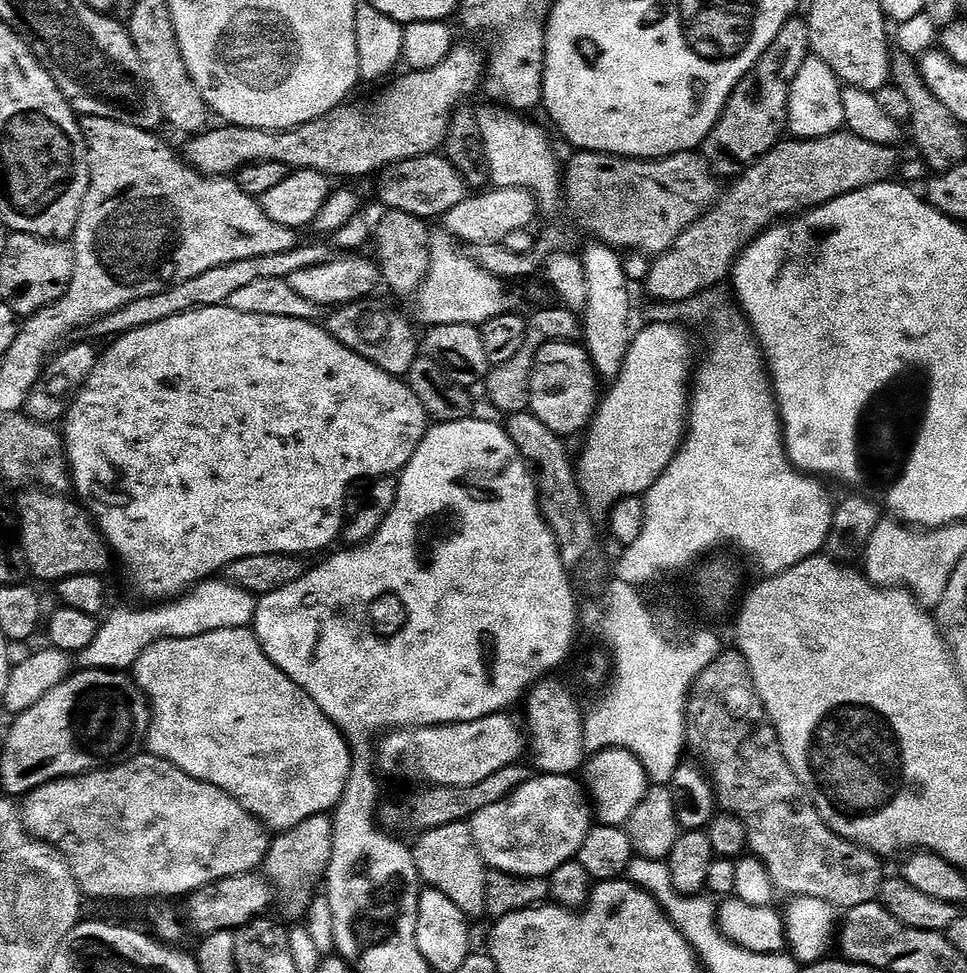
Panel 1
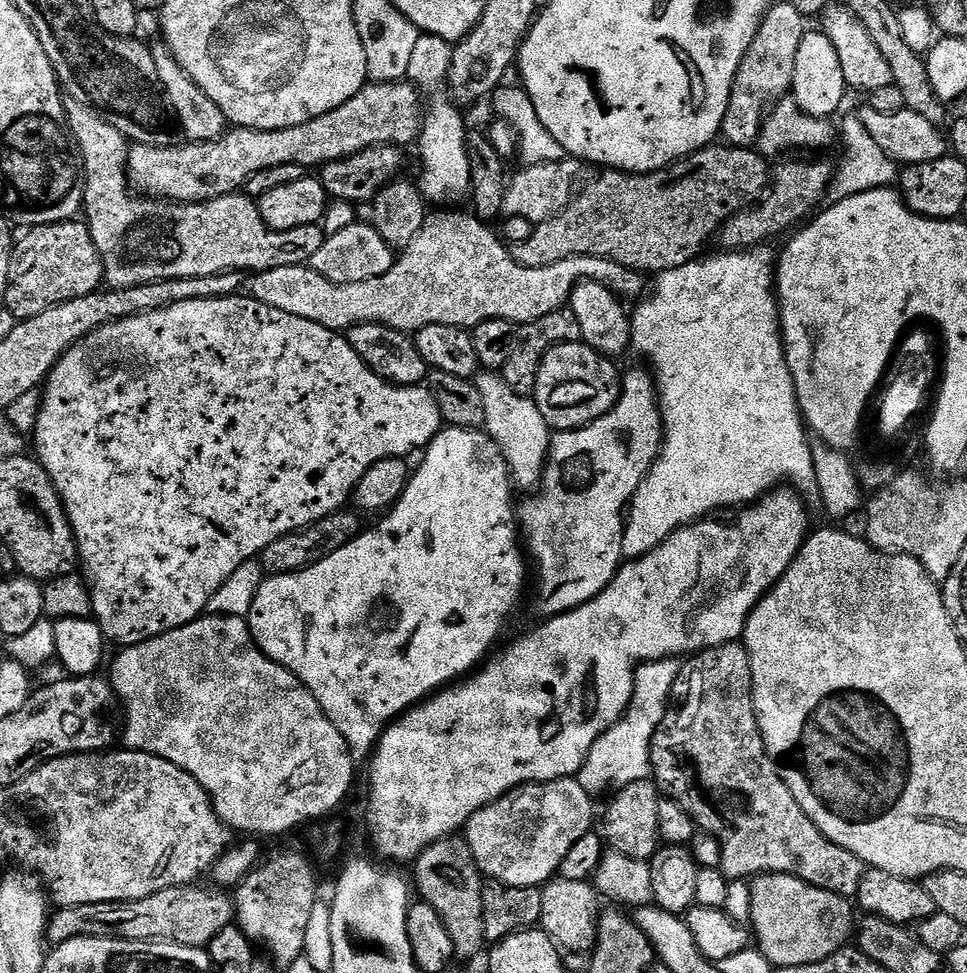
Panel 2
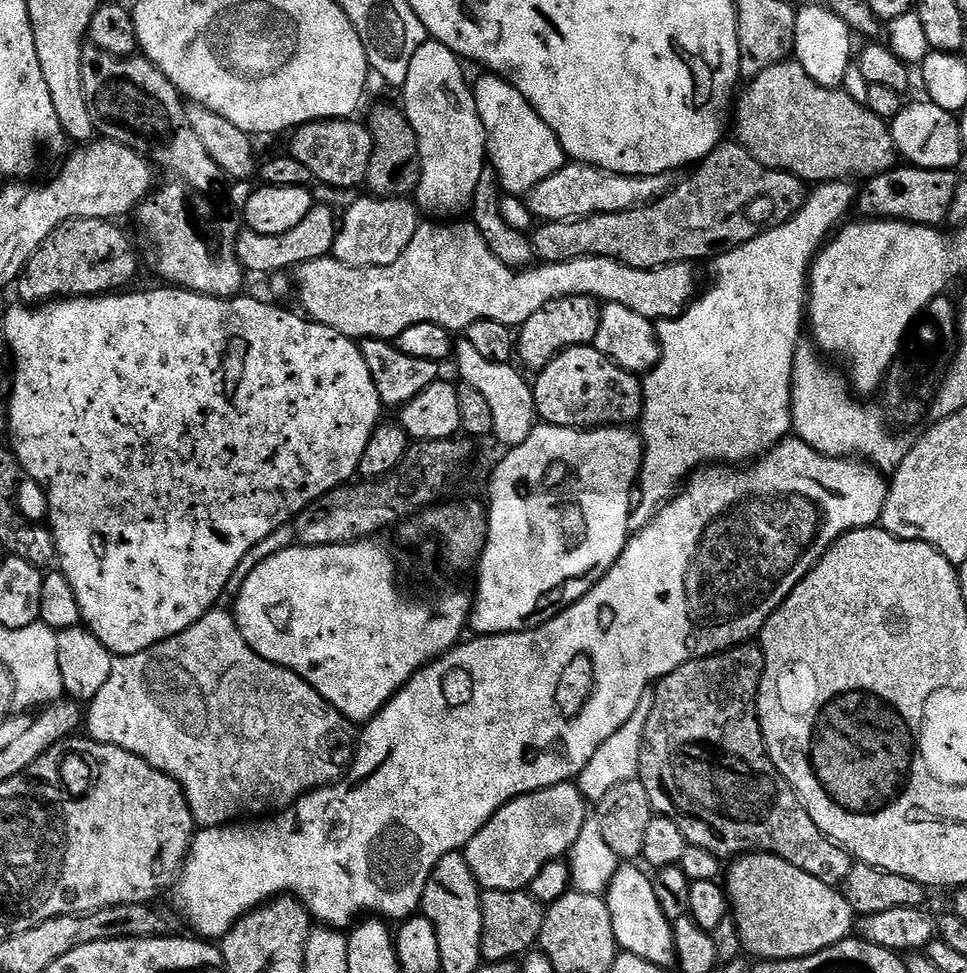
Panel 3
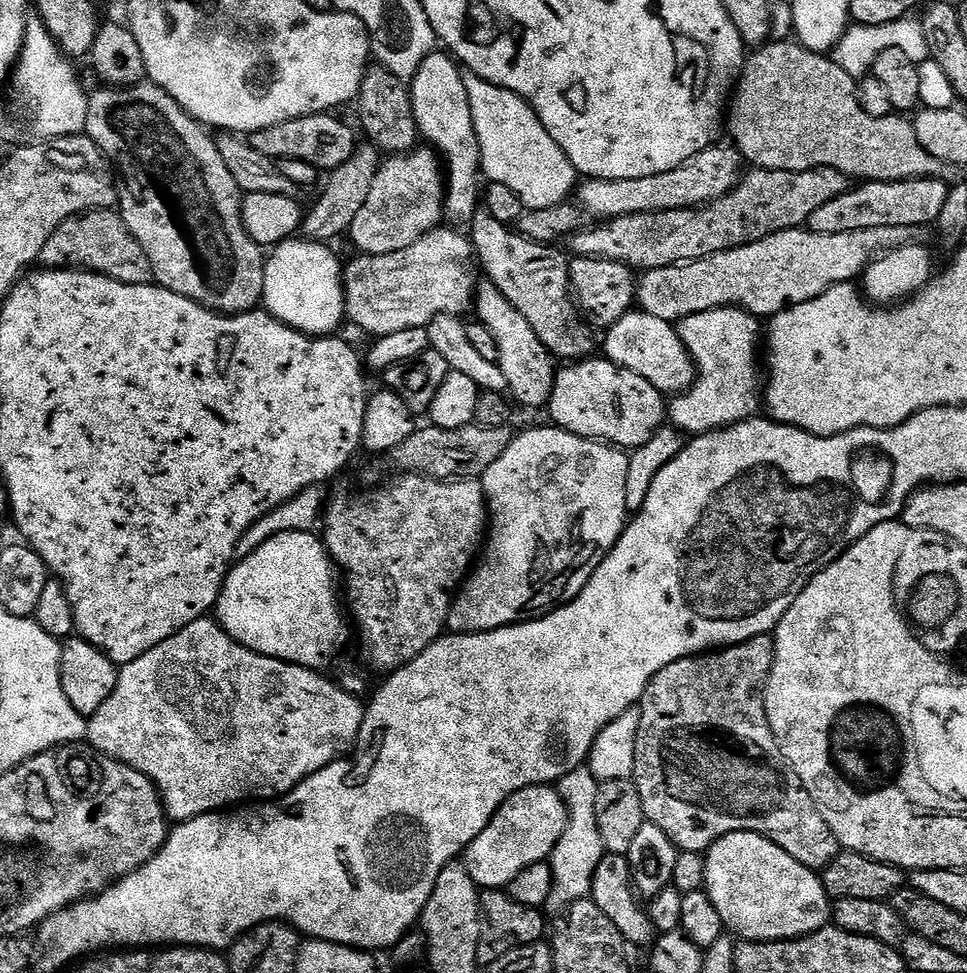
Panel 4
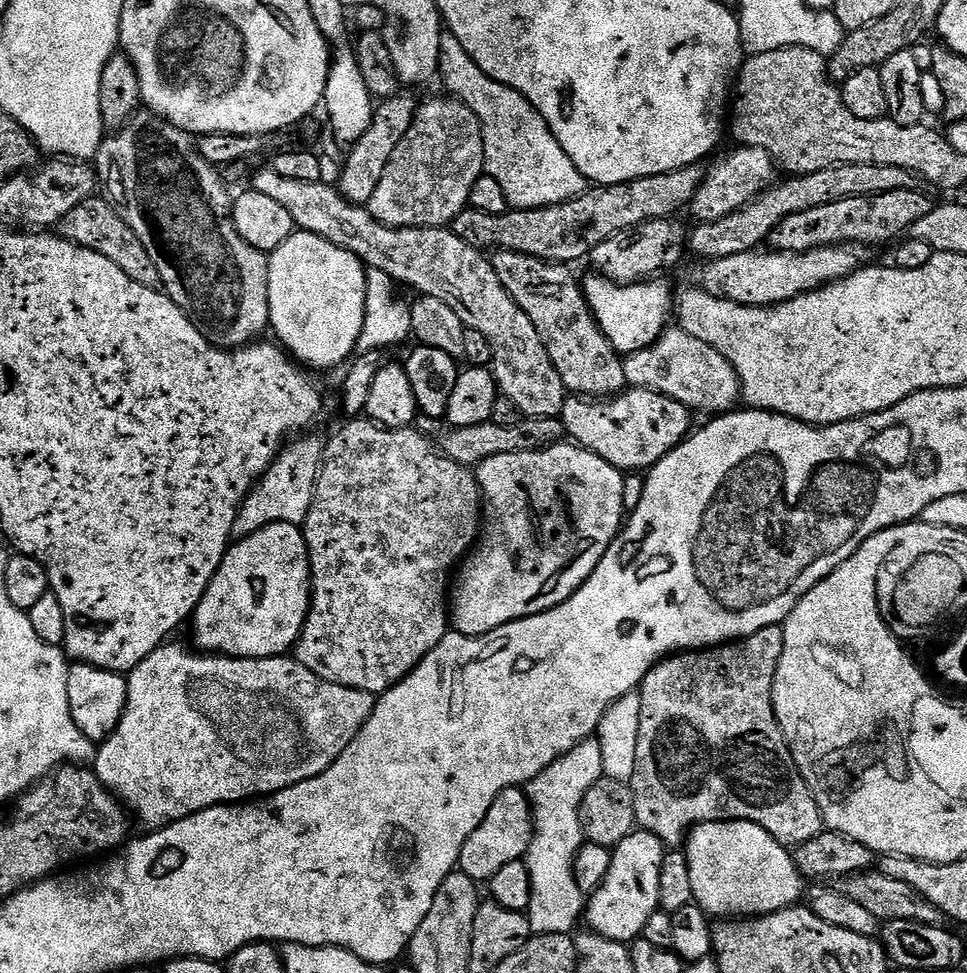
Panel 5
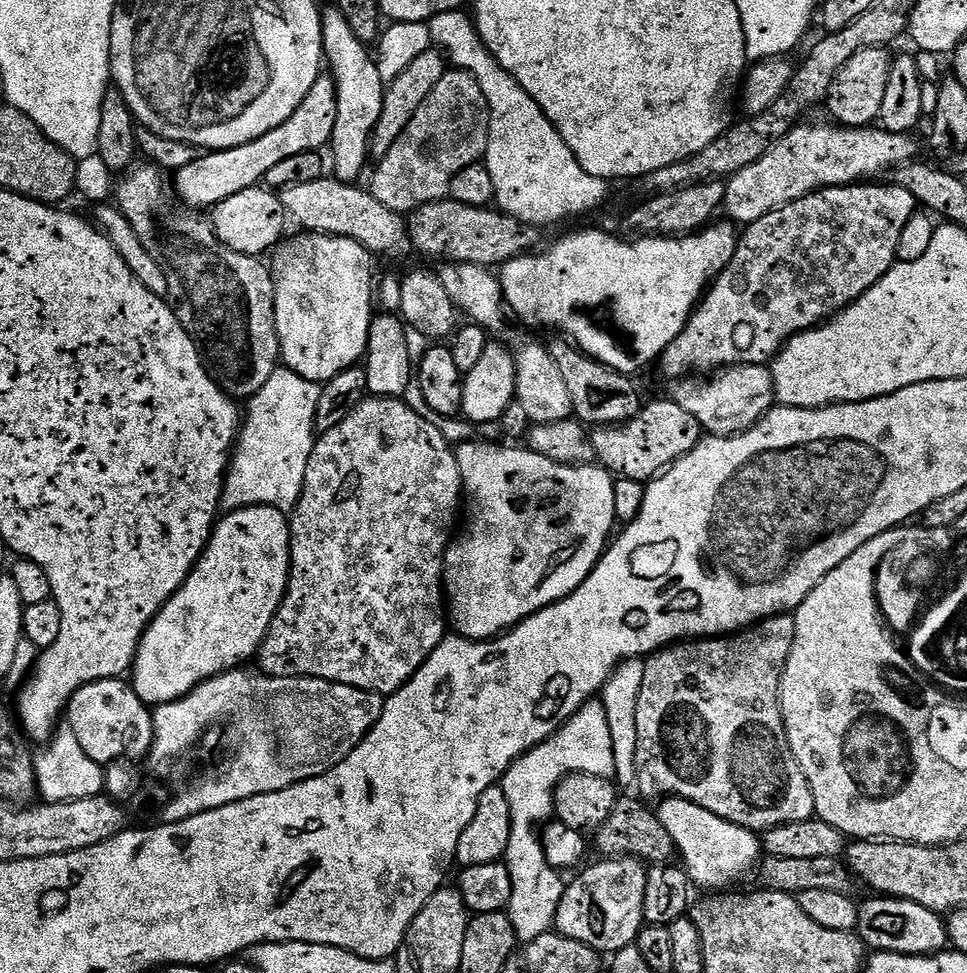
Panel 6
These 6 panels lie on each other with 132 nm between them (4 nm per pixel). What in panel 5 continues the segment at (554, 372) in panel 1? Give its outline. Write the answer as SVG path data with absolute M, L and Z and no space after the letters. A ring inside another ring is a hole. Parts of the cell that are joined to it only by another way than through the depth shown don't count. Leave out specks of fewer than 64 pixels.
M629 387L611 398L569 395L559 415L571 443L598 454L625 474L640 474L666 458L693 431L693 413L682 402L654 390Z

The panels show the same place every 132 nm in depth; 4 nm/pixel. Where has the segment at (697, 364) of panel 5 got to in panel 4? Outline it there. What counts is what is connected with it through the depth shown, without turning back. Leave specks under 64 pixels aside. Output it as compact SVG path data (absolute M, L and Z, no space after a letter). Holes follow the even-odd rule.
M639 310L628 312L602 336L602 352L612 363L626 370L634 370L638 378L646 378L650 386L665 394L687 392L696 381L696 363L686 350L679 331L673 321L654 318L654 314L646 314Z

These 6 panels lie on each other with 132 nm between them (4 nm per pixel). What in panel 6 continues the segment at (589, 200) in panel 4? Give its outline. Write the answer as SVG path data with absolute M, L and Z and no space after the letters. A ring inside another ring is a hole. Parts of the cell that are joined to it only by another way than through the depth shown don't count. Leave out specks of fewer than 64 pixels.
M804 124L791 128L758 162L736 172L724 189L723 211L740 226L758 222L766 214L825 188L842 188L868 182L879 172L899 168L917 159L915 135L885 132L879 126L845 128L828 124Z

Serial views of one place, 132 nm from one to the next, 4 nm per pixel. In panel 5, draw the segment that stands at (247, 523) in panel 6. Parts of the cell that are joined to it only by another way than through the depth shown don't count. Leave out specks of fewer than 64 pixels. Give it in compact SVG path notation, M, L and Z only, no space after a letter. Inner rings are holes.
M278 522L262 526L254 534L229 543L228 553L214 574L206 594L198 602L191 617L195 647L204 654L237 656L238 658L270 658L291 653L312 604L312 567L303 531L295 524Z

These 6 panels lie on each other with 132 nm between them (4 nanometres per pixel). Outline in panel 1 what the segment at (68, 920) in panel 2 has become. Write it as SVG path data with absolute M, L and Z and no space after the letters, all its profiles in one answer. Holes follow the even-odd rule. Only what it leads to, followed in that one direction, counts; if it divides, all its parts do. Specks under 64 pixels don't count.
M256 872L238 874L234 878L222 878L210 886L200 888L187 897L185 908L182 908L189 929L197 932L197 937L203 938L216 931L235 933L247 927L253 920L269 915L268 907L274 904L274 889L263 875Z

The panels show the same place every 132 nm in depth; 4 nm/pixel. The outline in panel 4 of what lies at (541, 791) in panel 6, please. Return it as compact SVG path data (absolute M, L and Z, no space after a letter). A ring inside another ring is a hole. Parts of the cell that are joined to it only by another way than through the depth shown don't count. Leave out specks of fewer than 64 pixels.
M581 766L570 770L558 782L558 791L568 807L568 825L558 838L558 846L554 846L550 857L552 873L554 874L554 886L548 899L546 908L549 913L560 914L568 905L579 900L589 899L592 895L592 883L594 882L594 870L598 870L598 862L602 862L605 850L602 846L602 834L598 834L598 818L596 817L596 799L601 781L594 778L594 774L587 766Z

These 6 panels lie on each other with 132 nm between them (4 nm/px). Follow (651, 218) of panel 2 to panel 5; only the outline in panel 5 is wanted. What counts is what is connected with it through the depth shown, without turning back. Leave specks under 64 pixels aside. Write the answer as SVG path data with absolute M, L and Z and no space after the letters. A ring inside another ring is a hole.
M846 162L826 166L826 170L814 170L803 174L792 174L784 180L773 183L761 196L756 196L746 206L734 210L734 214L726 214L726 218L706 220L697 223L696 229L691 229L686 244L705 261L730 258L734 254L751 252L759 249L760 244L769 239L772 231L778 227L790 214L802 214L802 210L814 210L814 206L826 206L830 202L842 202L846 198L862 198L890 194L898 190L917 191L921 187L920 177L912 172L902 170L902 166L882 166L870 162Z

